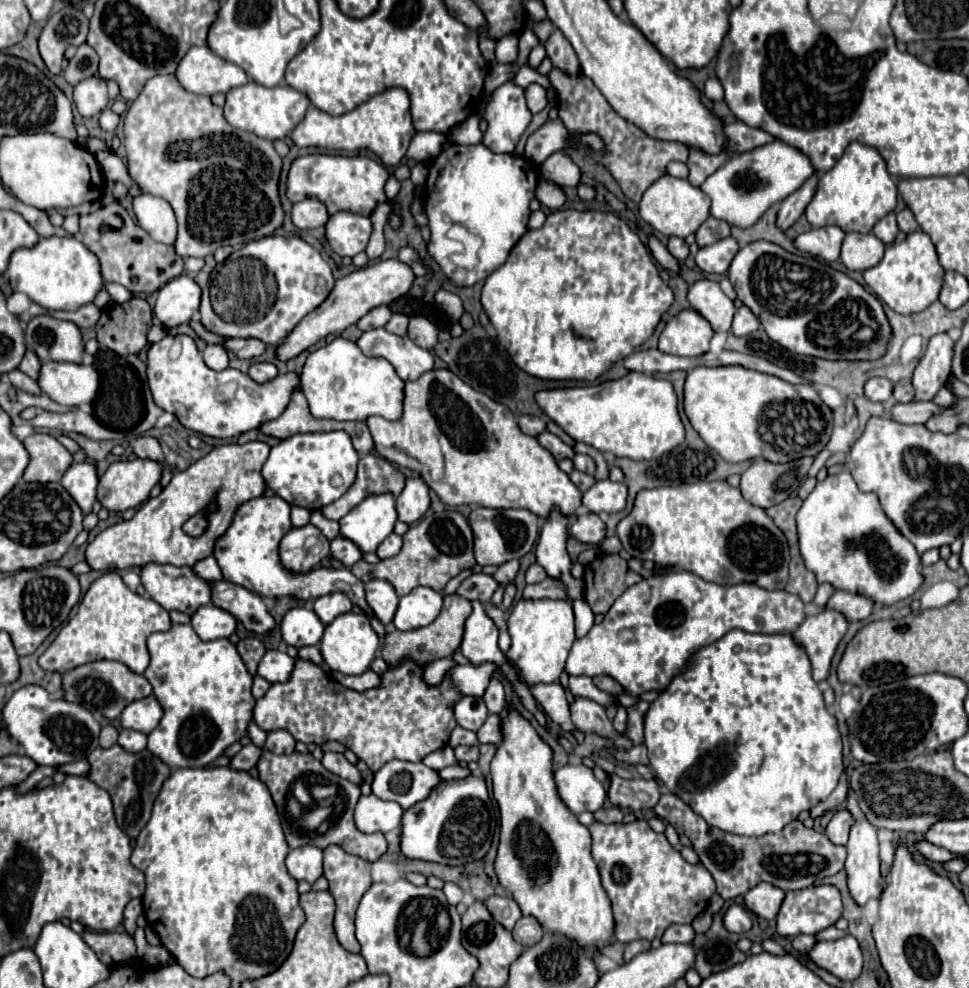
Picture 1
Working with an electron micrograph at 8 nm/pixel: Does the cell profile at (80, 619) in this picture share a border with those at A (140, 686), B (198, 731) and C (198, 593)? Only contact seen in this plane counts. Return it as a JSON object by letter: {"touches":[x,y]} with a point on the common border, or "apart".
{"A":{"touches":[105,659]},"B":{"touches":[147,648]},"C":{"touches":[155,601]}}

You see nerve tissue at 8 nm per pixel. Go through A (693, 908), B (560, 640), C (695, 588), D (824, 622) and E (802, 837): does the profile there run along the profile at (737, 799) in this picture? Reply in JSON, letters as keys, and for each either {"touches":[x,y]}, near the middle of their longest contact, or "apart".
{"A":"apart","B":"apart","C":{"touches":[719,639]},"D":{"touches":[807,657]},"E":{"touches":[718,827]}}

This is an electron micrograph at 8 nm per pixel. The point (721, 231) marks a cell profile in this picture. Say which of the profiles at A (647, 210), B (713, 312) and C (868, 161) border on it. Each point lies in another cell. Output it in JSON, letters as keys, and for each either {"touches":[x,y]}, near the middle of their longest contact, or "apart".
{"A":{"touches":[701,224]},"B":"apart","C":"apart"}

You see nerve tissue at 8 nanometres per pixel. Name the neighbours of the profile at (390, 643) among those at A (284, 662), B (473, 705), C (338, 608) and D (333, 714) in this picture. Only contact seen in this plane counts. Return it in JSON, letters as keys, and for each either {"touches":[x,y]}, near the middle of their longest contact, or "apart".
{"A":"apart","B":"apart","C":"apart","D":{"touches":[409,658]}}

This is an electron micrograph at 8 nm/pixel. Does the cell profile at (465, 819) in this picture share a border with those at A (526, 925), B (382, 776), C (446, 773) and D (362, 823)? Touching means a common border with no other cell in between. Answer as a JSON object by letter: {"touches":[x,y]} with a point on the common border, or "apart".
{"A":"apart","B":{"touches":[425,798]},"C":{"touches":[455,778]},"D":{"touches":[400,819]}}

